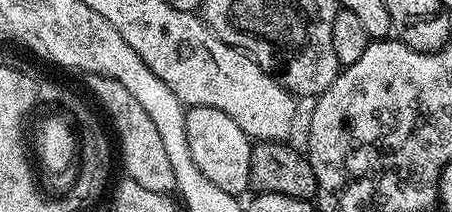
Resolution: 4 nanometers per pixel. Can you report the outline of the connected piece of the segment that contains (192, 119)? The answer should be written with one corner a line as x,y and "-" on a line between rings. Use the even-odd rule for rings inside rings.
216,107
187,108
186,130
188,131
188,147
192,147
192,159
196,159
196,167
216,183
216,187
224,187
224,191
242,195
245,189
251,188
250,168
252,167
252,138
240,127
236,127
236,119
224,115
224,111
216,111

